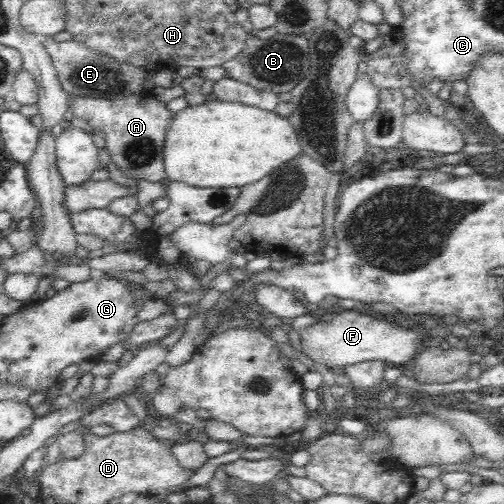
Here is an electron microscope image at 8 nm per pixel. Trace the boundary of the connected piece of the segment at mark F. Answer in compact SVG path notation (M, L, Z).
M354 309L337 311L331 322L314 323L298 329L297 333L300 335L302 353L329 369L343 368L364 360L381 360L389 365L402 364L412 359L416 350L424 346L424 339L418 332L385 322L378 315Z

